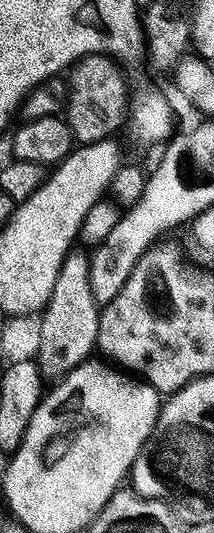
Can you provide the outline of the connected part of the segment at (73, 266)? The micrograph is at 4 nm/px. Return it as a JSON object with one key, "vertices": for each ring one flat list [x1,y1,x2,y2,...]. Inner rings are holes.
{"vertices":[[81,249,70,250,65,255,51,297,41,313,41,336,35,362,46,380,60,379,90,358,96,348,100,308,90,285,89,260,90,256]]}

